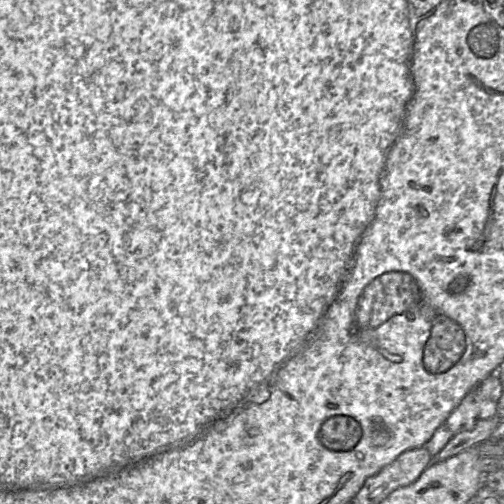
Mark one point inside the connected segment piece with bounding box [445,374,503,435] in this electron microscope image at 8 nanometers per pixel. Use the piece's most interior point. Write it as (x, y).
(480, 403)

